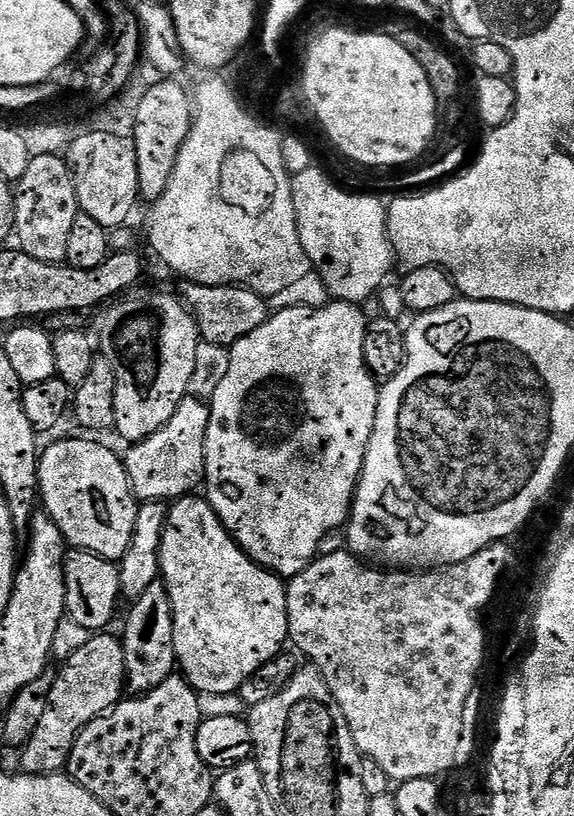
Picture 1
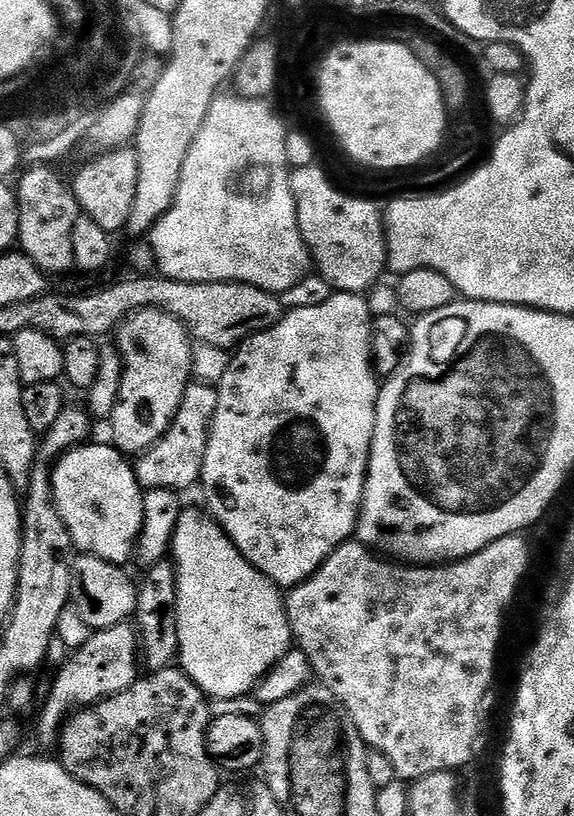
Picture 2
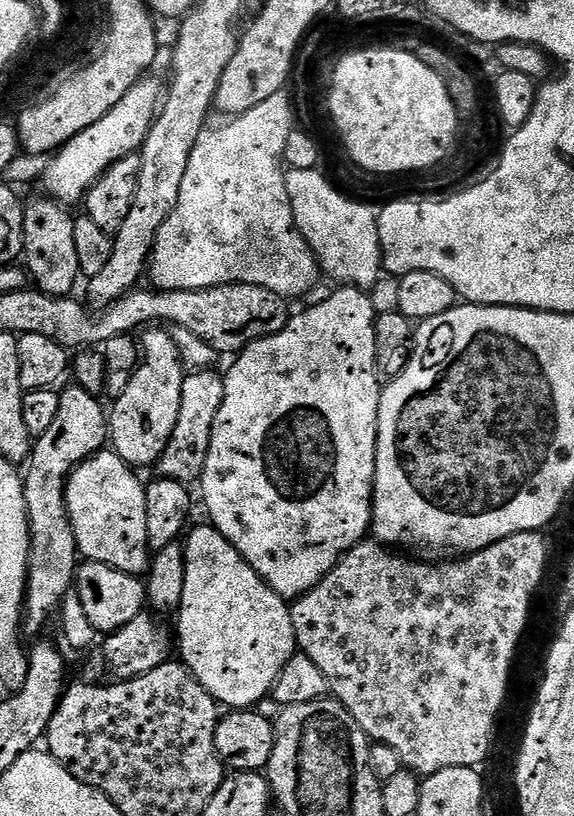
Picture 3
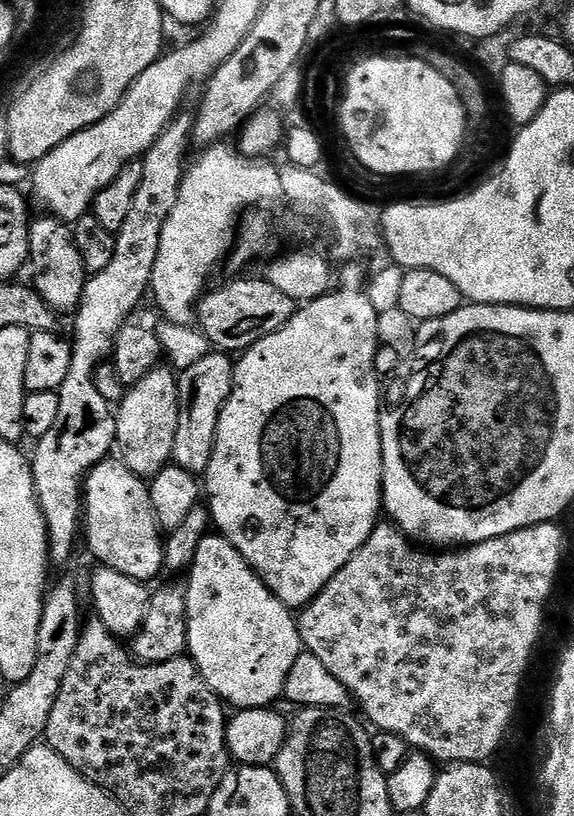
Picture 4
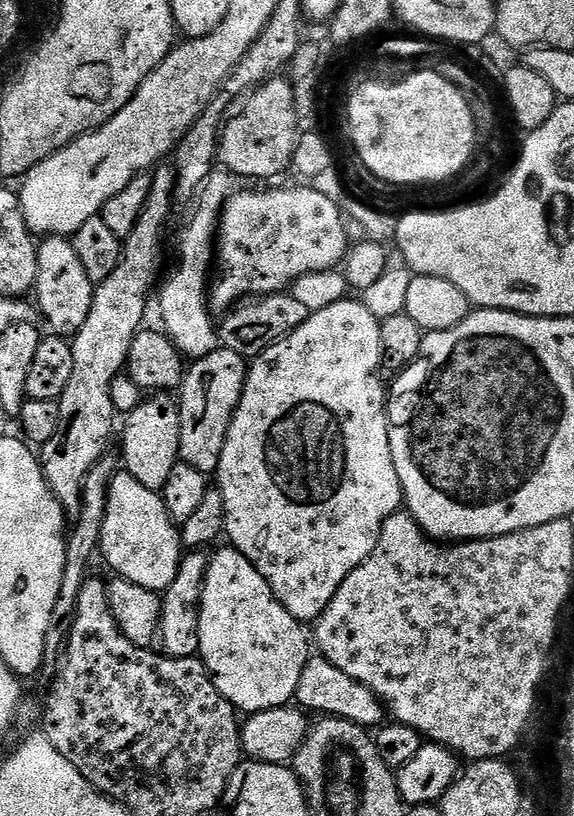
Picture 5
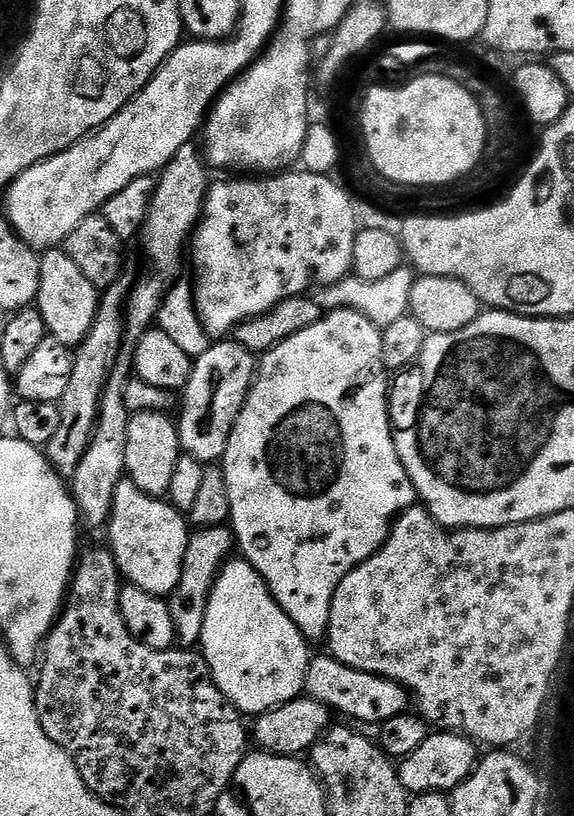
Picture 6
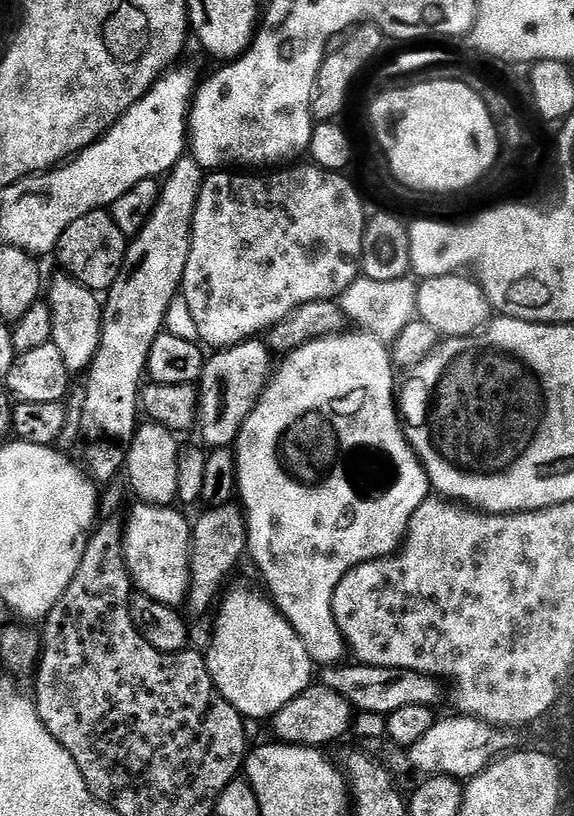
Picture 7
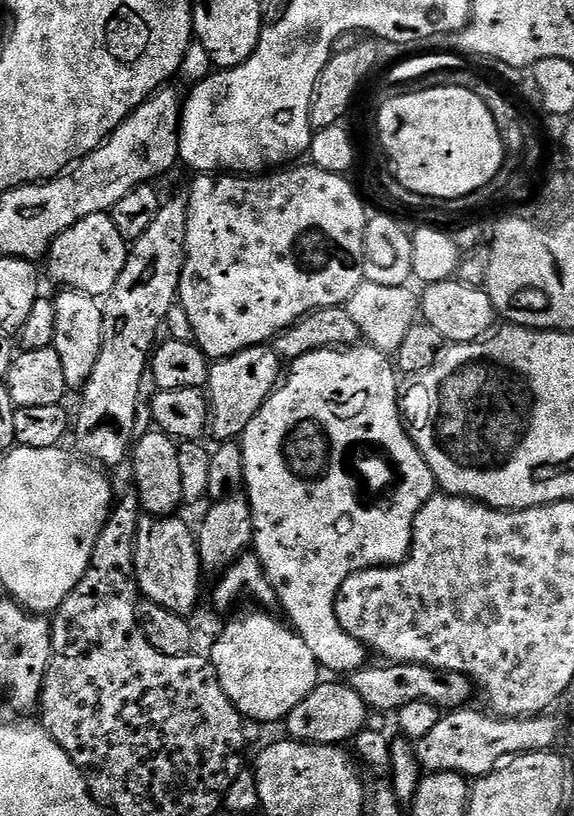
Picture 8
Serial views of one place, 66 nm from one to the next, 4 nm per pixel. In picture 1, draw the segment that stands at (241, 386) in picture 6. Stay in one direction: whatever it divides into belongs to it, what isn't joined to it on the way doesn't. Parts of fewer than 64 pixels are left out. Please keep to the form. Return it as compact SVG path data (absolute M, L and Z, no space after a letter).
M185 396L184 400L174 410L174 418L162 426L150 438L135 441L128 453L123 453L124 469L128 475L128 481L132 484L132 493L137 501L159 500L161 502L175 502L182 496L197 491L196 487L204 484L204 467L206 466L206 430L210 426L210 407L205 401L196 396Z

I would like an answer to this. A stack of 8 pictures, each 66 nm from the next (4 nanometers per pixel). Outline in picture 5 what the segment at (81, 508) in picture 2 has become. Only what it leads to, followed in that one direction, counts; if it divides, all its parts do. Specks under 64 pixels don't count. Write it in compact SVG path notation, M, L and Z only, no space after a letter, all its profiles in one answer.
M120 470L113 475L113 478L108 483L108 493L104 502L104 521L100 526L100 539L98 541L98 552L99 555L104 555L104 560L113 568L115 575L122 580L129 580L134 582L134 586L142 586L146 590L155 592L157 594L162 594L170 586L170 582L174 582L174 578L178 574L180 569L180 561L182 559L182 545L180 542L180 534L177 525L173 522L172 518L168 516L162 501L162 496L160 492L155 492L150 490L146 486L142 486L142 482L138 482L138 478L134 478L126 470Z

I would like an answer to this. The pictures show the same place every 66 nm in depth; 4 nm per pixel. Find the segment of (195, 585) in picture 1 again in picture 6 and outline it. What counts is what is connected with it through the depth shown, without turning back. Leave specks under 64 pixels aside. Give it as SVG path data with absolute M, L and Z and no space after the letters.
M243 558L229 559L216 576L212 593L206 606L206 618L202 622L199 651L208 663L208 671L218 690L229 704L241 714L249 712L252 718L261 716L275 708L281 708L297 699L304 692L304 679L310 659L309 641L294 626L294 622L282 610L282 606L272 597L272 591L252 565Z

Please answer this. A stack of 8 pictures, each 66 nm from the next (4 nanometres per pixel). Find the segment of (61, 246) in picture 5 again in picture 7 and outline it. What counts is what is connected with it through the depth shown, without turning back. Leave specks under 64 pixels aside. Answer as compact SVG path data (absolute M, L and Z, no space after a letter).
M59 274L52 280L52 285L46 288L46 303L52 315L52 339L50 343L58 346L62 359L66 361L66 370L70 374L83 373L92 367L92 359L102 338L104 313L102 300L97 293L67 274Z

